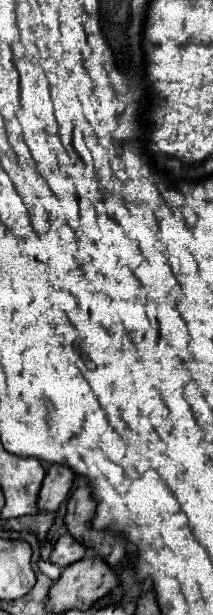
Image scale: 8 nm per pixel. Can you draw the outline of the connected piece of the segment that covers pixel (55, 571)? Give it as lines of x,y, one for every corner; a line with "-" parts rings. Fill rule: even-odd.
40,559
38,567
39,570
42,570
42,572
52,580
57,580
63,571
63,568
58,565
52,564
48,561
45,562
42,559

